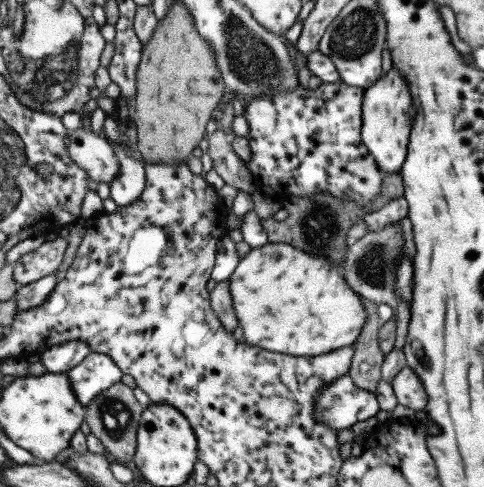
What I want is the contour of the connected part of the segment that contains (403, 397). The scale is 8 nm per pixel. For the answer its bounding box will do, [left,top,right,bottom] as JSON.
[392,366,428,410]

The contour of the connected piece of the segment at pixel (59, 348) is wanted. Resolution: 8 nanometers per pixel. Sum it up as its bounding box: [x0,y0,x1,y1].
[41,341,91,373]

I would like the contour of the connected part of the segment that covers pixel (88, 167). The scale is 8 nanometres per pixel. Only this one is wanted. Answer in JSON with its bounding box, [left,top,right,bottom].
[67,128,120,184]

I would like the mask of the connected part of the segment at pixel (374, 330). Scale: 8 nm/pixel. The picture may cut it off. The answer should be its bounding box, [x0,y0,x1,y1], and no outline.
[350,296,385,394]

